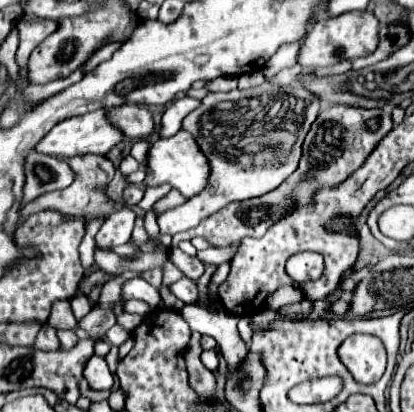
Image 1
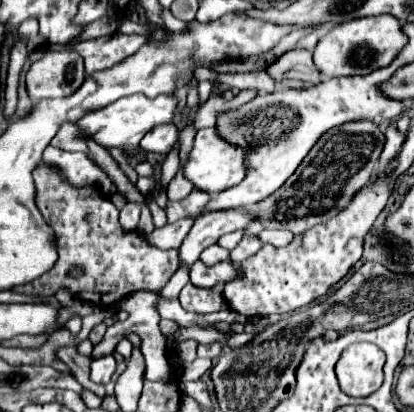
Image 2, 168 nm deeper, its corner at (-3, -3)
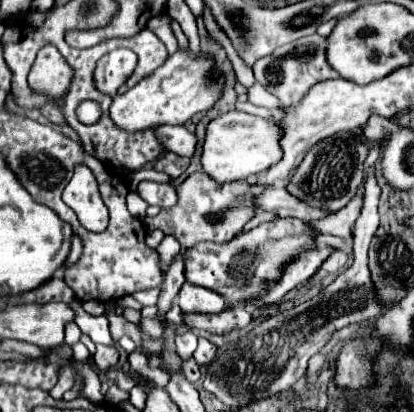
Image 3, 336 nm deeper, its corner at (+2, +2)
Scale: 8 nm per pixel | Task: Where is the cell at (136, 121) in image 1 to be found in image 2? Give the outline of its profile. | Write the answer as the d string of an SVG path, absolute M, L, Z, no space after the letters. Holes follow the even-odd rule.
M159 124L143 136L139 146L147 152L167 154L171 150L171 146L175 144L175 140L177 140L177 132L179 130L175 128L175 124Z

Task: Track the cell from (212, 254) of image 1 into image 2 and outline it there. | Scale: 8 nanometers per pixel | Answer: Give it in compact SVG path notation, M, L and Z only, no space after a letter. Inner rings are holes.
M263 230L258 234L258 237L264 243L280 247L289 244L295 237L295 234L289 230Z

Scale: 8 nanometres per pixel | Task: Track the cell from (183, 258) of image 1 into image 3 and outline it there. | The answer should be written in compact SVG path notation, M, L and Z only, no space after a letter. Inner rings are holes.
M280 217L276 221L262 223L250 231L240 233L232 241L200 241L194 247L184 249L182 257L186 281L222 295L226 299L226 307L266 297L268 285L276 283L278 277L282 277L284 263L290 263L296 255L316 249L312 235L306 241L302 239L302 235L298 233L298 223L302 221Z

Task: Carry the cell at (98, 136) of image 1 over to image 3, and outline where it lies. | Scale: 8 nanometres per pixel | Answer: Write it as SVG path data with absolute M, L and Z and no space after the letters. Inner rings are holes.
M178 49L170 55L162 67L136 83L128 93L114 95L110 115L116 125L126 131L146 129L154 123L180 125L186 123L192 115L208 111L222 97L224 77L214 69L214 57L210 53L192 53L190 49Z

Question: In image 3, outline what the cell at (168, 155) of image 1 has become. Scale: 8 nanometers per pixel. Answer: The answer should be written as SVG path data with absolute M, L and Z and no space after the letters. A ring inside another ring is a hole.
M230 111L210 121L206 131L206 143L202 153L202 171L214 177L218 183L240 181L248 177L258 177L268 171L274 163L282 159L282 139L284 131L276 119L260 119L246 115L242 111Z

